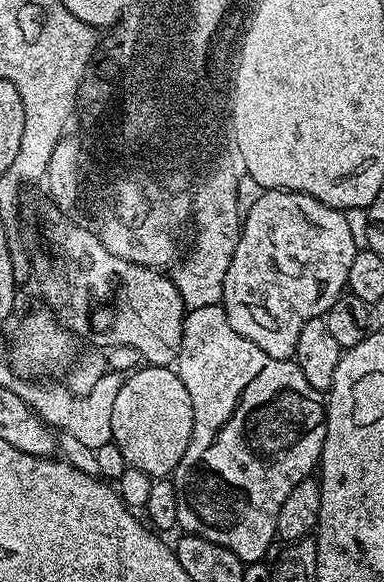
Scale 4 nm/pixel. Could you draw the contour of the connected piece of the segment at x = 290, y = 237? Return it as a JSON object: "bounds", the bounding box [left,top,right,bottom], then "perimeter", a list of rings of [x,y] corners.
{"bounds":[221,190,359,359],"perimeter":[[[265,190],[258,195],[255,206],[244,213],[241,226],[241,237],[235,246],[235,254],[231,258],[231,266],[227,266],[227,278],[223,282],[223,298],[221,304],[227,314],[227,322],[231,322],[231,330],[259,346],[263,354],[271,354],[271,358],[290,359],[297,351],[299,330],[307,326],[307,322],[324,317],[325,311],[335,303],[346,291],[349,282],[351,262],[355,262],[355,254],[359,249],[355,246],[355,238],[351,238],[351,226],[347,226],[347,218],[340,208],[332,208],[302,192],[288,190]]]}

